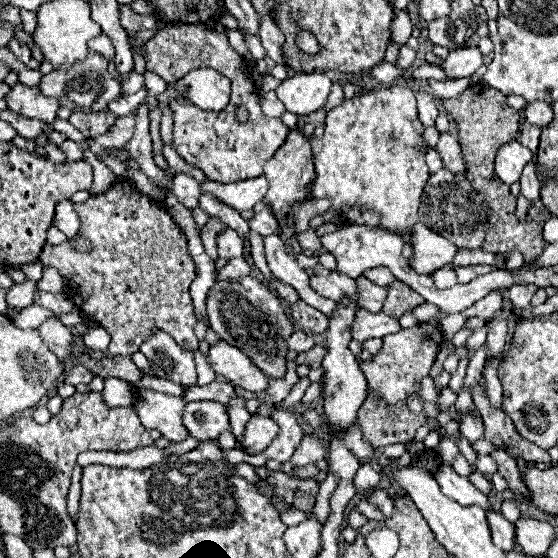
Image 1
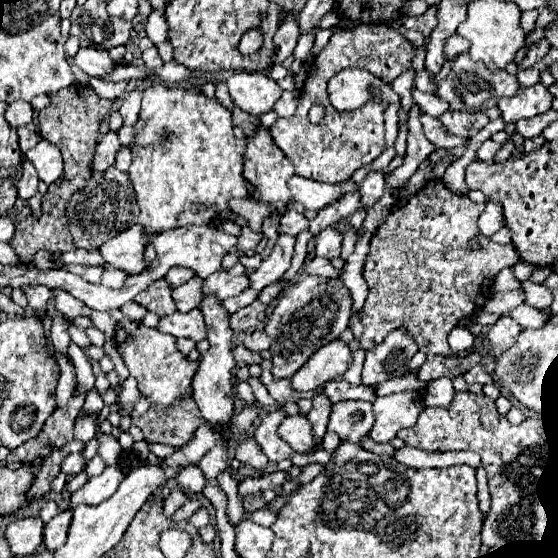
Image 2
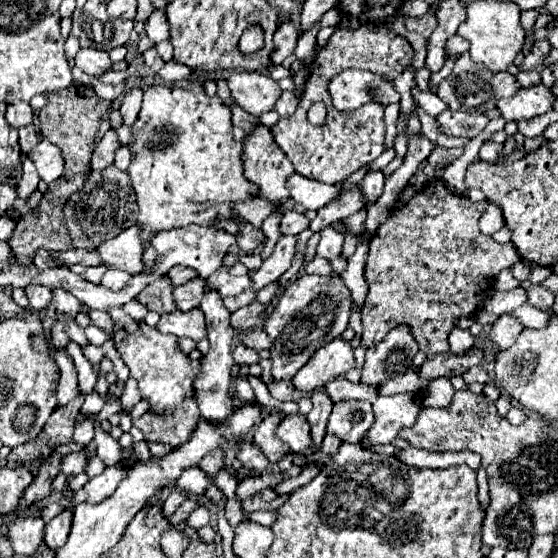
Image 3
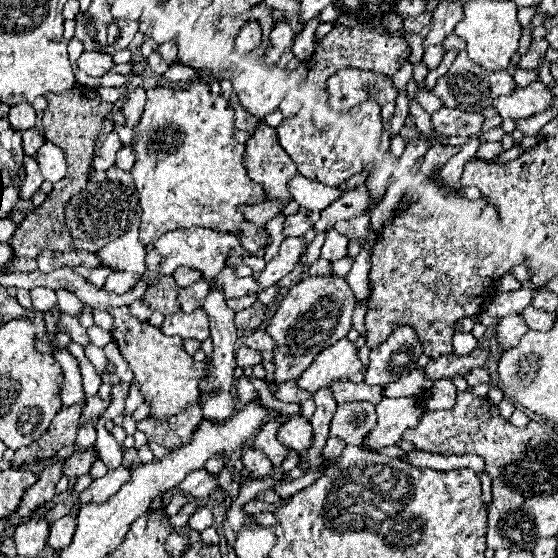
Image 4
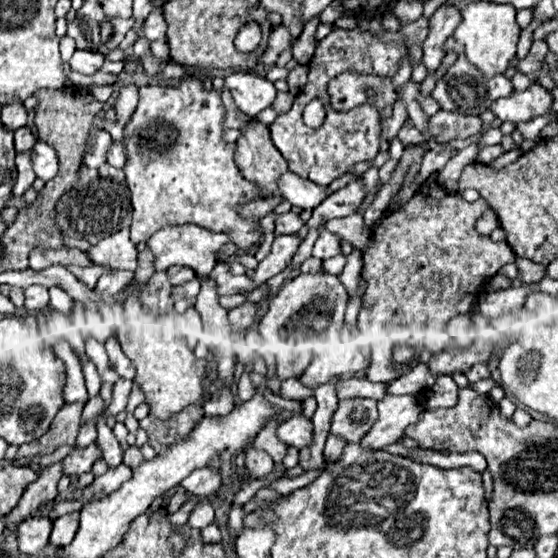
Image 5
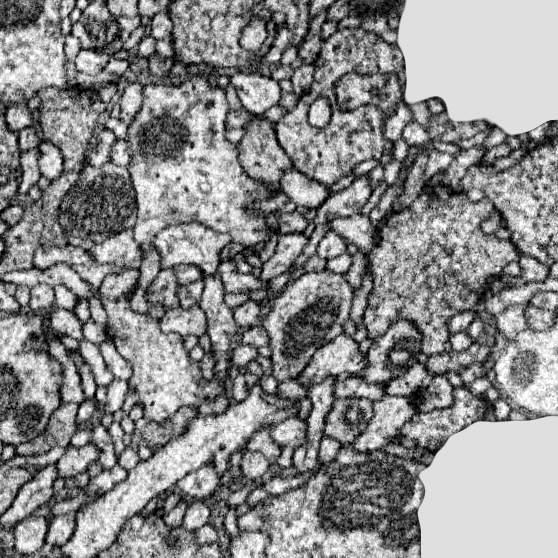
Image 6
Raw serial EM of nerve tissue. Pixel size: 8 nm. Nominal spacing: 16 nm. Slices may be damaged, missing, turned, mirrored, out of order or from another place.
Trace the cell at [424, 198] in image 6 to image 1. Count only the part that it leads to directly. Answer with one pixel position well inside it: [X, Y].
[136, 278]

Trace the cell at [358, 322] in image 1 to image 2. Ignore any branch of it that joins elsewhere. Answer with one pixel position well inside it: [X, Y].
[193, 325]

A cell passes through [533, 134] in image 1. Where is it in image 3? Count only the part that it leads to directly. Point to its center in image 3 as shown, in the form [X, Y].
[29, 137]

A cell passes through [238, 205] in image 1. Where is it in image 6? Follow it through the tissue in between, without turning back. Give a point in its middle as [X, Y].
[303, 191]

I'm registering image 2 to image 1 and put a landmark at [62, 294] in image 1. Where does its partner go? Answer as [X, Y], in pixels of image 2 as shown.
[495, 294]

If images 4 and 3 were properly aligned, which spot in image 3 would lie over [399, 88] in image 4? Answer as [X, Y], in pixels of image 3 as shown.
[402, 90]

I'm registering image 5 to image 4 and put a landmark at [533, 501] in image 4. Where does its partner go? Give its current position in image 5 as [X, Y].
[535, 498]

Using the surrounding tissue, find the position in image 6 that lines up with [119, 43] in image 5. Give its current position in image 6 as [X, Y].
[124, 42]

